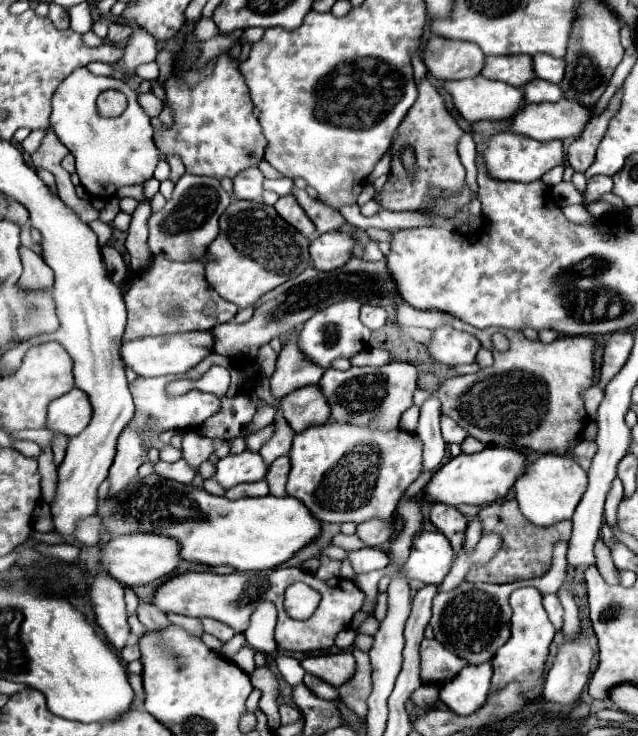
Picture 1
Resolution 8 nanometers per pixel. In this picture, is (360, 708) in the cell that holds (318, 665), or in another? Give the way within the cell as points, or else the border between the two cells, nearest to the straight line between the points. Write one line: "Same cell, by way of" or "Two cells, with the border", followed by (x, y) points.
Two cells, with the border (338, 687), (350, 680), (351, 675), (354, 675), (356, 669), (356, 659), (350, 650)

